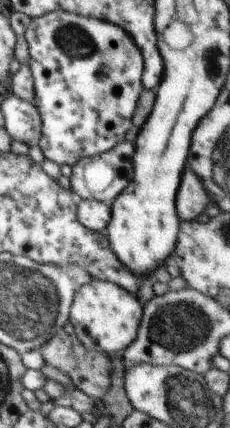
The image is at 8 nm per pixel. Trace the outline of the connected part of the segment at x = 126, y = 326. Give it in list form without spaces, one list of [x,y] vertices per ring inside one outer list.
[[[94,278],[76,291],[68,322],[74,327],[75,337],[87,351],[110,356],[122,353],[134,342],[142,315],[143,308],[136,295],[114,283]]]

